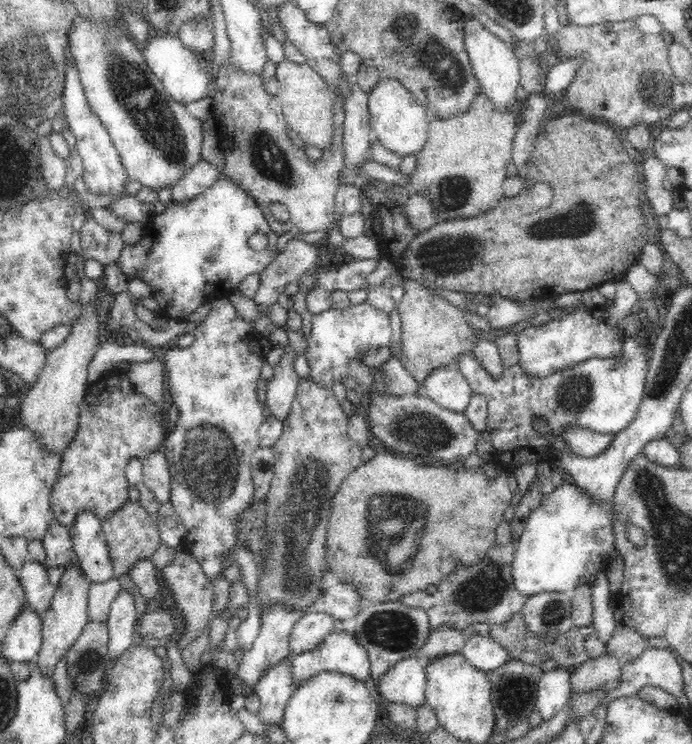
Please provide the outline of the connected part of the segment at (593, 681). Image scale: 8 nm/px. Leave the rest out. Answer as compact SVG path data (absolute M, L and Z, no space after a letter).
M609 653L590 658L577 669L570 670L569 688L571 693L583 693L600 688L609 680L621 676L622 662Z

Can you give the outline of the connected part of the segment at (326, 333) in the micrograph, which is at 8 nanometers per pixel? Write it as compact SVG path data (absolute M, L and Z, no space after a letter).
M350 305L346 310L331 309L312 316L312 329L306 336L308 347L304 353L310 363L310 378L324 388L332 388L334 382L342 383L343 377L350 376L348 363L359 359L370 347L390 346L393 336L390 314L376 310L371 305Z

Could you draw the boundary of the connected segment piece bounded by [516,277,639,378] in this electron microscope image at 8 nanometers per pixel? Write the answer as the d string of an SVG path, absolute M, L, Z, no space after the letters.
M623 277L617 279L615 283L614 306L608 311L606 317L597 320L593 310L585 306L576 308L570 313L560 310L547 324L542 324L542 326L530 324L518 332L516 336L518 363L524 375L545 378L589 358L619 357L623 353L623 342L620 336L625 333L625 330L619 327L619 321L631 315L632 308L639 304L639 300L636 291Z

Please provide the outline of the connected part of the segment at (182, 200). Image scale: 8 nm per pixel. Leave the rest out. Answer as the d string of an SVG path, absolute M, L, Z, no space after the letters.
M200 159L172 188L171 200L176 204L186 204L206 192L221 177L222 174L216 169L216 165Z

